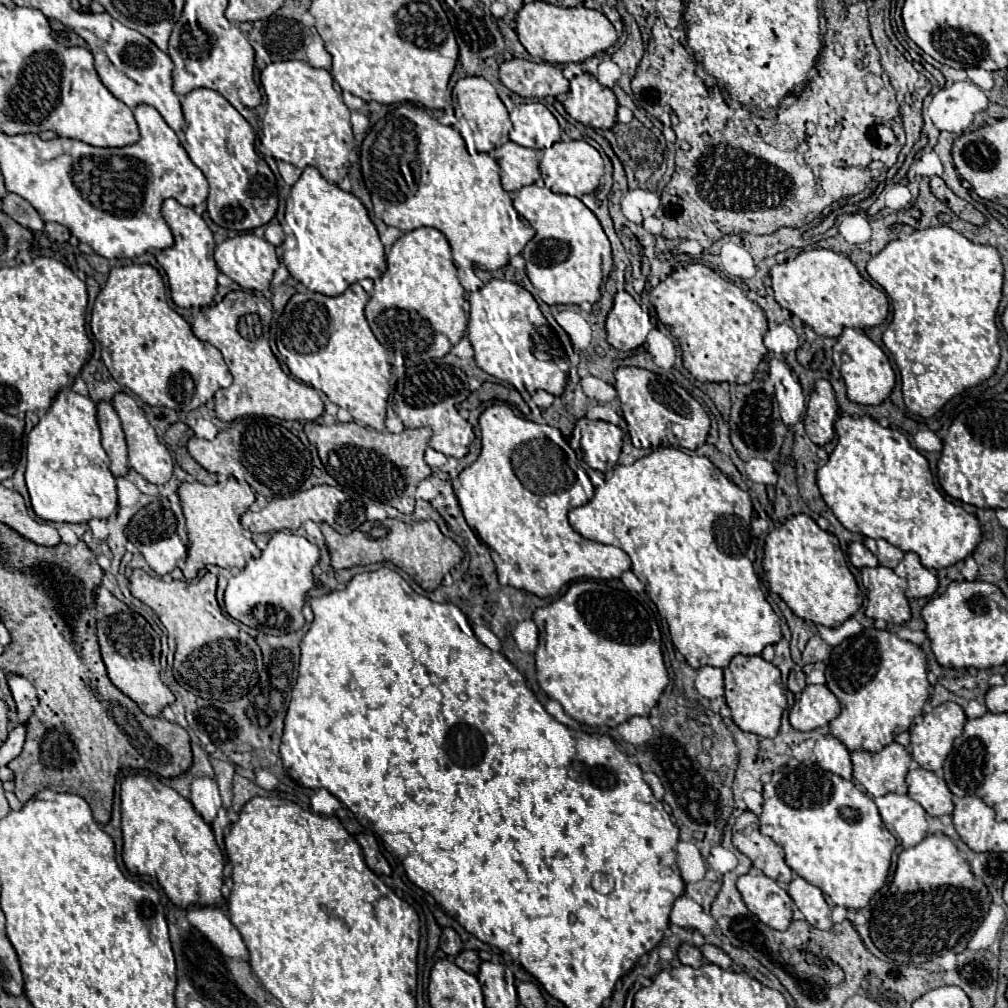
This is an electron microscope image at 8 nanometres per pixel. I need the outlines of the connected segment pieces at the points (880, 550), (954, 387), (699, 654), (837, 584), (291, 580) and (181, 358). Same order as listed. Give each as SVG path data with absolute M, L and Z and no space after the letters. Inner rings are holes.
M866 538L864 540L866 548L878 558L880 566L886 566L886 568L896 568L898 562L902 560L904 552L892 544L888 544L886 540L874 540L874 538Z
M948 226L926 228L888 242L886 248L868 262L866 270L892 300L894 316L882 334L882 342L892 352L900 370L904 404L910 412L930 418L948 400L982 384L994 374L1000 360L996 310L1002 298L1002 262L992 246L974 244ZM914 364L922 366L920 374L914 372Z
M660 448L654 450L652 454L636 460L630 466L622 466L618 464L606 478L606 484L596 488L594 498L590 502L586 502L584 506L572 508L570 514L570 524L572 528L582 534L584 538L598 542L598 544L608 544L608 546L616 546L620 550L624 550L630 560L632 560L632 572L636 574L636 578L640 582L646 584L646 592L652 598L652 602L656 604L660 616L666 618L668 626L670 626L670 638L676 646L676 650L686 658L686 662L692 668L702 668L702 666L718 666L718 668L726 668L726 664L730 664L730 660L736 654L744 654L744 656L756 656L760 654L768 644L776 644L778 640L782 640L782 632L780 632L780 618L776 616L776 612L772 610L772 606L768 604L758 576L754 572L754 558L756 558L756 544L754 544L754 536L752 536L752 528L750 528L750 520L752 520L752 500L748 496L748 492L744 492L742 488L738 488L734 482L730 482L708 458L704 456L690 456L686 452L682 452L680 448Z
M796 514L766 536L764 578L788 608L802 620L838 628L862 606L862 592L848 570L838 538L822 530L808 514Z
M288 530L276 532L268 548L262 552L260 558L250 560L244 570L240 570L234 578L230 578L224 594L226 612L250 626L260 630L262 634L272 636L284 636L290 632L296 632L304 626L302 606L308 590L314 586L312 568L320 560L320 550L316 544L308 542L302 536L290 534Z
M150 264L144 266L122 266L112 268L106 286L100 290L94 308L90 328L94 338L102 346L102 360L112 374L112 378L130 388L150 406L166 406L178 412L190 412L206 404L216 390L228 388L232 384L232 374L220 351L194 336L190 324L168 306L166 286L162 276Z

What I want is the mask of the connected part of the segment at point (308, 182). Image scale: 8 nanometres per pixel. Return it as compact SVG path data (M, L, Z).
M306 168L292 186L283 228L288 238L282 242L282 262L292 278L312 292L340 296L350 284L362 278L374 280L386 270L384 246L364 204L354 194L328 184L316 168Z

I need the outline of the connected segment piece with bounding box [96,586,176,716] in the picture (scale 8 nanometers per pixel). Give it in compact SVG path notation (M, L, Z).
M100 586L96 594L98 642L112 684L118 686L126 696L130 696L144 714L160 716L162 710L176 700L170 688L160 678L160 636L138 612L130 610L104 586Z

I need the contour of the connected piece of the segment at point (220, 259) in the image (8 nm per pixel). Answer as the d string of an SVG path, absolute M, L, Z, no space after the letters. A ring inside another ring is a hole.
M251 231L239 233L234 238L224 240L220 246L216 246L214 260L216 260L216 266L218 266L218 270L222 274L232 278L244 290L252 290L252 292L268 290L272 274L274 274L274 270L280 264L278 256L276 256L276 248L270 242L266 242L264 238L254 236L254 233Z

